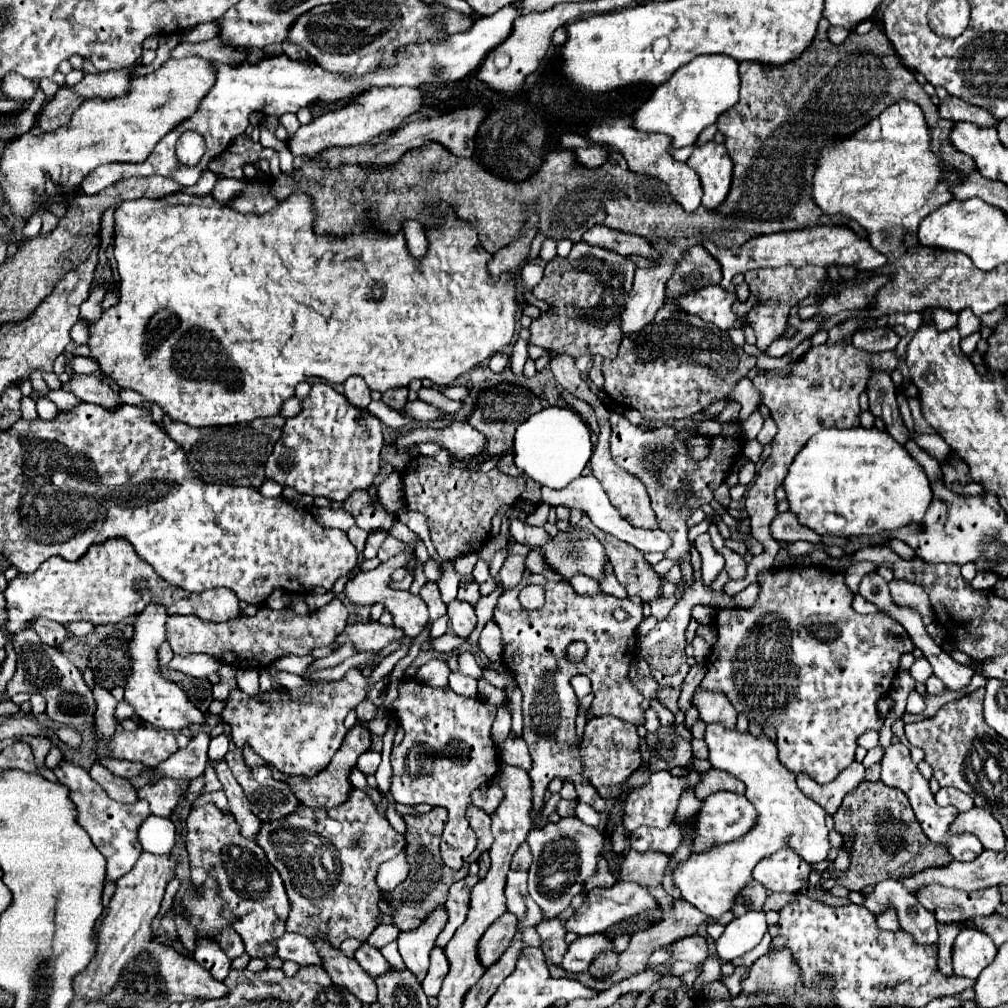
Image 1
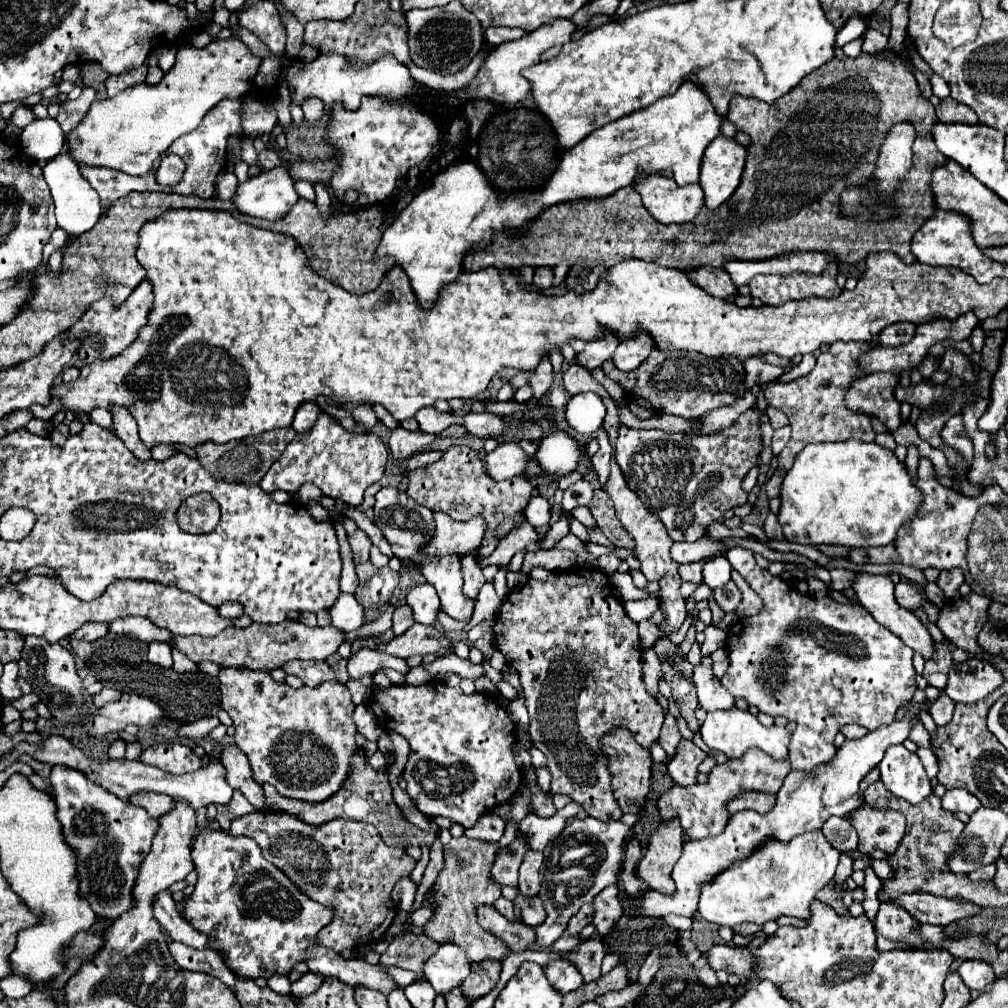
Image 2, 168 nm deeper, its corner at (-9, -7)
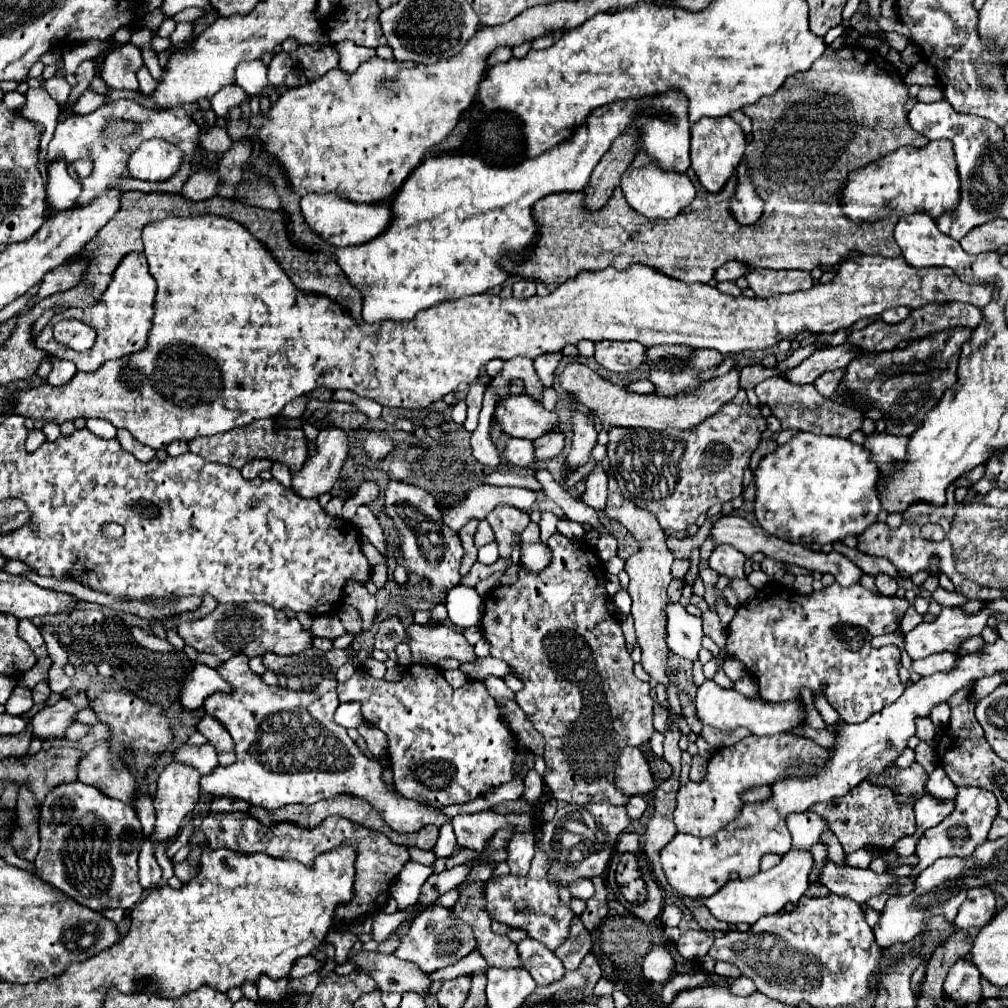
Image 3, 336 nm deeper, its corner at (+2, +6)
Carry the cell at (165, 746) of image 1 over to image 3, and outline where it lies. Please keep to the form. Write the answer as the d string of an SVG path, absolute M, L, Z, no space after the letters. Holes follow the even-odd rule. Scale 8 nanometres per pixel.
M182 743L180 749L174 753L174 761L196 767L202 775L208 775L208 773L212 773L212 769L218 767L218 757L210 743L202 745L202 747L192 747L192 745Z

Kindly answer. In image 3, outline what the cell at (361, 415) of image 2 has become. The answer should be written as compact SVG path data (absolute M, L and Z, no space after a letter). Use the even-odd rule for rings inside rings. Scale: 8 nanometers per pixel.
M328 427L316 437L316 451L306 457L300 471L292 473L292 491L304 499L330 493L340 479L340 469L348 455L348 435L338 427Z

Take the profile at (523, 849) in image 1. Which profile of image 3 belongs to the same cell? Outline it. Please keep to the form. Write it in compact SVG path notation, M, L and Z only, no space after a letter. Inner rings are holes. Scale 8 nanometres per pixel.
M518 833L508 843L508 867L512 875L526 875L534 857L534 833Z

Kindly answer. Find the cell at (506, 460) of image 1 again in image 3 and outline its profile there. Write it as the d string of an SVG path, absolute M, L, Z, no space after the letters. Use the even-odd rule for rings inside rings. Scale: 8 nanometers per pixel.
M552 431L550 435L544 435L544 437L536 439L534 441L536 457L540 461L546 461L546 459L552 459L552 457L560 455L562 449L564 449L564 441L566 441L566 437L560 431Z

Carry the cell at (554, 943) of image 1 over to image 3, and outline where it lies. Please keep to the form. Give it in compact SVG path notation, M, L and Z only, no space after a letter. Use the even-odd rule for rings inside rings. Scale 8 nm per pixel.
M590 879L588 881L572 881L572 885L568 889L570 889L572 897L580 897L584 901L588 901L594 895L594 885Z

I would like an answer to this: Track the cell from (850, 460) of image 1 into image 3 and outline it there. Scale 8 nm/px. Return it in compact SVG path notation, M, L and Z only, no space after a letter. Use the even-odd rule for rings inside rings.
M798 433L788 443L780 445L776 451L764 455L754 473L756 499L754 499L754 517L762 529L770 535L788 541L788 543L836 543L846 535L860 535L872 523L876 523L876 515L880 513L880 499L876 493L876 479L880 471L868 461L868 453L862 445L856 445L842 437L814 435L814 433Z

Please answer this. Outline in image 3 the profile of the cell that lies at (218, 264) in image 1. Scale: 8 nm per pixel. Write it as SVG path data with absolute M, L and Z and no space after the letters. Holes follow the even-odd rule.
M204 215L204 217L168 217L166 221L158 221L158 223L150 223L144 227L142 231L142 241L144 241L144 247L146 247L146 259L148 259L148 265L150 265L150 273L152 277L156 279L158 283L158 293L156 293L156 305L154 305L154 321L152 321L152 329L150 329L150 337L148 337L148 347L140 353L132 353L128 357L122 357L122 359L112 359L112 361L106 361L98 371L94 373L76 373L74 379L62 387L50 387L48 383L42 383L40 387L34 387L34 389L26 389L26 391L18 391L18 395L14 397L14 413L18 415L30 415L34 419L42 419L42 421L54 421L58 425L66 423L66 421L76 421L76 419L90 419L90 417L100 417L100 419L106 419L110 421L114 427L124 427L128 429L142 445L148 445L152 449L162 449L166 445L170 445L172 441L192 441L194 437L198 435L216 435L216 433L226 433L228 429L236 429L236 427L242 427L242 425L248 425L256 419L266 419L266 417L276 417L284 405L308 391L314 391L316 387L328 387L328 389L350 389L354 393L358 393L360 397L368 397L368 399L374 399L378 401L380 405L384 407L400 407L400 409L412 409L412 411L422 411L422 409L428 409L434 401L440 401L446 393L450 391L456 391L460 383L474 383L476 377L478 377L478 371L484 363L488 363L490 359L512 359L516 355L520 357L528 357L528 359L536 359L544 353L556 353L556 351L562 351L566 345L578 345L582 339L588 339L592 343L598 343L598 341L638 341L642 343L644 347L654 347L654 345L688 345L692 349L716 349L720 351L722 355L726 353L736 353L736 351L746 351L746 349L770 349L774 345L778 345L782 339L792 339L796 337L800 331L810 331L810 333L836 333L840 329L848 329L852 327L856 321L860 319L868 319L868 317L876 317L880 315L882 311L890 309L890 307L910 307L910 309L918 309L922 305L928 305L928 303L948 303L948 301L962 301L962 303L972 303L976 307L984 307L988 305L988 301L992 299L992 285L968 285L964 281L960 281L956 275L952 275L952 269L946 269L946 267L938 267L938 269L914 269L910 265L906 265L906 261L902 257L870 257L870 255L854 255L850 259L846 259L840 269L836 271L834 279L826 285L820 285L816 283L812 289L808 291L796 291L796 293L790 293L790 295L776 295L776 297L768 297L768 299L762 299L762 297L730 297L730 295L724 295L720 293L716 287L712 285L706 285L706 283L682 283L682 281L676 281L664 273L658 273L656 269L652 267L646 267L646 265L632 265L628 271L616 271L612 267L600 271L600 273L578 273L576 279L570 279L566 281L564 285L556 287L550 295L546 297L530 297L530 299L524 299L524 301L516 301L514 297L510 299L500 299L498 295L490 295L490 293L482 293L482 295L470 295L470 297L462 297L458 301L448 301L448 303L442 303L442 305L436 305L432 309L426 309L426 311L420 311L412 321L406 321L406 323L394 323L394 321L384 321L384 323L374 323L374 325L356 325L356 321L352 321L352 317L348 317L348 313L344 313L340 309L340 305L328 297L314 297L314 293L304 293L300 289L296 289L292 285L292 281L288 279L288 275L280 269L280 263L270 255L270 251L260 243L256 241L240 223L236 221L228 221L224 217L216 217L216 215Z

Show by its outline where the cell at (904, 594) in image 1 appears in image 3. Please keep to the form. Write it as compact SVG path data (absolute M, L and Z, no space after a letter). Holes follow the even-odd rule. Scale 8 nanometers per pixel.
M882 573L882 575L876 575L876 589L882 595L896 595L898 583L896 583L896 579L892 579L892 577Z

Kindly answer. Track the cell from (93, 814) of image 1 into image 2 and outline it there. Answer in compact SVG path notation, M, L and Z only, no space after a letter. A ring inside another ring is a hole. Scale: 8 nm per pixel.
M55 766L49 780L53 784L57 818L63 826L65 840L79 856L81 894L89 900L97 916L113 920L131 908L131 890L139 866L151 850L159 824L147 814L147 810L125 804L115 794L95 786L95 782L89 782L89 778L79 770Z

